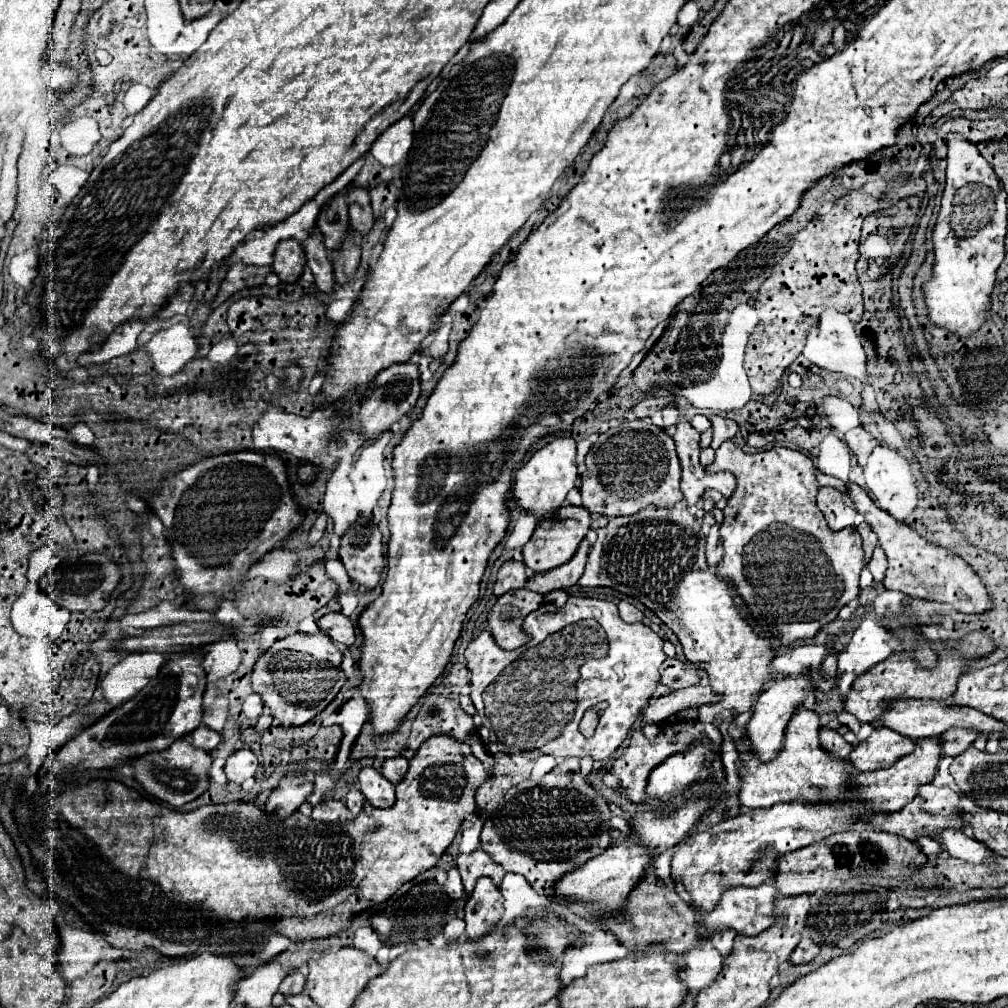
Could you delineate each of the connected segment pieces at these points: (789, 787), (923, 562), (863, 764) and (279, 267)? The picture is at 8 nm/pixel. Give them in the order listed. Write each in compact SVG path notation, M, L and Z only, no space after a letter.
M803 704L797 708L793 718L789 720L785 728L785 742L781 746L781 752L771 762L761 762L753 752L751 746L745 742L741 734L735 740L735 748L739 754L739 760L743 766L739 768L741 788L739 788L739 800L747 808L769 808L775 802L787 802L805 798L807 804L815 804L819 800L837 804L837 798L847 792L847 780L853 776L853 766L845 760L839 760L831 754L827 754L819 746L819 714L805 708Z
M849 484L847 500L857 508L859 514L865 516L867 524L879 536L879 544L889 558L889 568L883 578L885 588L899 590L913 598L945 602L963 614L983 614L983 612L993 610L993 602L991 602L991 596L989 596L985 584L961 556L947 550L945 546L927 542L913 528L897 522L893 516L889 516L887 512L877 508L875 502L869 498L869 494L863 488L859 488L857 484Z
M877 728L865 742L853 748L849 760L861 772L891 768L899 758L911 754L913 746L915 742L907 740L907 736L899 736L889 728Z
M283 240L283 242L279 242L277 252L275 252L273 272L281 278L281 282L293 284L303 274L305 262L307 262L307 258L297 240Z

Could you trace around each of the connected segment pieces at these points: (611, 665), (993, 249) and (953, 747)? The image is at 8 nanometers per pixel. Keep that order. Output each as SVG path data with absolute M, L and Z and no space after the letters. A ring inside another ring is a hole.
M569 596L565 606L555 606L549 602L543 602L539 610L531 612L525 618L525 632L531 636L531 644L541 644L547 636L563 630L567 624L575 624L583 619L599 620L603 624L603 630L607 634L609 642L609 654L603 660L587 660L585 666L581 666L581 678L577 684L577 712L573 722L563 726L559 738L551 740L547 750L551 748L551 756L555 758L593 758L593 760L605 760L609 758L621 742L627 738L633 722L641 714L641 710L647 706L647 700L655 692L659 684L659 666L667 658L663 654L663 640L657 632L653 632L649 626L637 622L627 624L619 618L617 606L609 600L599 598L579 598ZM595 704L603 704L605 710L599 712L599 723L597 730L591 738L585 738L579 732L579 722L583 718L583 712Z
M961 134L947 136L947 182L941 200L941 212L937 226L933 230L933 246L935 246L935 264L933 278L923 286L925 304L929 312L929 320L957 336L969 336L985 322L985 314L989 310L989 294L995 286L995 272L1005 258L1003 238L1007 232L1007 206L1005 206L1005 190L993 172L991 164L979 154L977 146L965 140Z
M951 728L951 730L947 730L945 734L941 734L943 756L959 756L977 740L979 734L981 732L975 728Z

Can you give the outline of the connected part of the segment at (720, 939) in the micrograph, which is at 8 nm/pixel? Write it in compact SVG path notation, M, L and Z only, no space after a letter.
M723 932L719 936L713 936L711 942L713 942L715 950L719 950L719 954L723 958L727 958L733 952L733 938L735 938L735 932Z

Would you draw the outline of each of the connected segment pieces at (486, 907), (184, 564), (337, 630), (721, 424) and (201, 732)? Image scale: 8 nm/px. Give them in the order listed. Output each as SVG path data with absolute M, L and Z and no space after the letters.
M479 880L475 892L465 904L467 938L479 940L481 936L493 932L503 918L503 896L491 884L491 880Z
M247 450L245 452L229 452L229 454L205 458L205 460L199 460L195 464L187 466L185 470L181 470L179 474L175 474L175 476L171 476L171 478L167 478L163 482L161 492L151 500L151 504L153 504L153 510L155 510L157 518L167 528L167 540L169 540L169 544L173 548L173 558L175 558L175 564L177 564L177 568L181 572L181 576L179 576L181 584L185 586L185 590L191 592L195 608L197 610L209 610L209 612L219 608L219 604L223 602L223 592L229 592L235 586L239 586L239 582L243 580L243 576L245 576L245 572L247 572L247 568L251 564L255 564L263 554L271 552L275 546L279 546L291 534L291 530L297 528L301 524L301 520L303 520L303 514L299 512L299 508L297 508L297 504L295 504L295 500L293 500L293 496L289 492L289 484L287 484L287 476L285 476L285 464L277 456L267 456L267 454L247 452Z
M331 612L325 614L319 622L321 632L325 632L333 642L351 646L355 642L355 628L351 624L351 620L347 616L343 616L341 612Z
M713 416L711 418L711 424L713 424L713 442L711 442L711 448L719 448L725 440L731 440L739 426L733 422L733 420L727 420L727 418L721 418L721 416Z
M199 726L199 728L191 734L191 738L193 738L193 744L195 744L195 746L199 746L199 748L203 748L203 750L207 750L207 752L215 750L217 744L221 742L221 734L217 734L215 730L211 730L211 728L207 728L207 726Z

